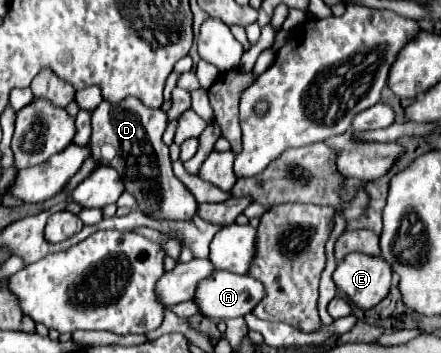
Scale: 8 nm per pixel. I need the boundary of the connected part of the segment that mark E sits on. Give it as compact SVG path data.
M348 254L348 258L336 266L332 280L358 308L370 310L388 296L392 270L388 270L382 258Z

